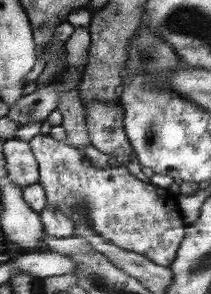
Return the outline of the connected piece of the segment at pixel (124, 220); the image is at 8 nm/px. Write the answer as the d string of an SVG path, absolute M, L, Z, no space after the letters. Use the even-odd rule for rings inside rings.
M36 135L28 141L28 146L37 163L37 183L42 186L45 204L53 203L58 209L63 205L67 209L64 214L70 219L77 203L83 201L85 219L102 239L124 251L146 256L146 259L162 267L169 267L176 257L182 231L185 231L172 193L148 185L148 182L140 183L128 173L125 166L96 168L83 160L83 154L77 148L71 148L50 136Z

